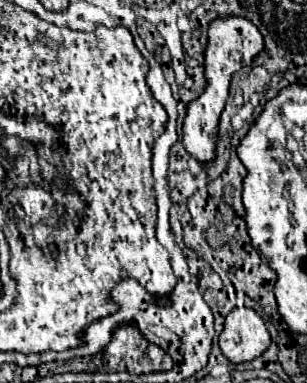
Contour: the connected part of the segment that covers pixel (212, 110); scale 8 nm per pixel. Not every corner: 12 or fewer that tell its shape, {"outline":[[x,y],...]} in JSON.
{"outline":[[217,18],[205,50],[207,88],[187,108],[183,144],[217,156],[229,84],[265,48],[245,18]]}

